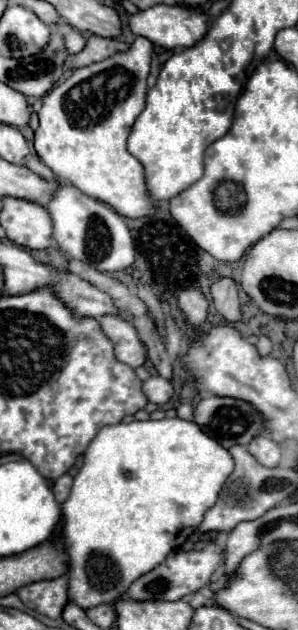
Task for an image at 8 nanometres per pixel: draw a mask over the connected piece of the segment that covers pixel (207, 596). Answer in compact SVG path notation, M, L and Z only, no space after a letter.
M200 589L200 591L196 591L196 593L192 595L190 605L192 605L194 609L198 609L198 607L202 607L202 605L216 605L216 603L214 603L214 599L212 599L212 591L210 591L210 589Z

